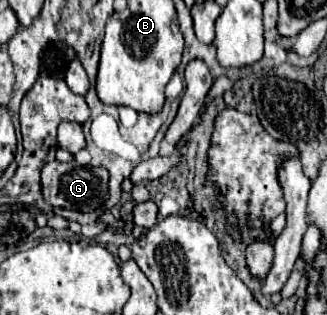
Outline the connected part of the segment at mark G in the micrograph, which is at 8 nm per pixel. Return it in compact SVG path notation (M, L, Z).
M51 161L41 171L41 185L43 185L43 199L53 207L89 213L99 209L109 195L109 171L105 167L83 167L77 161L71 163Z

